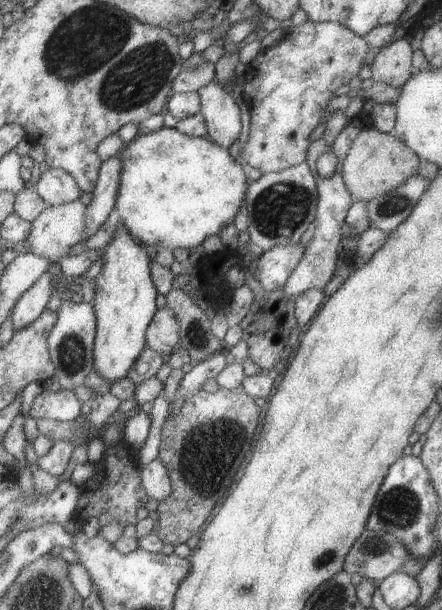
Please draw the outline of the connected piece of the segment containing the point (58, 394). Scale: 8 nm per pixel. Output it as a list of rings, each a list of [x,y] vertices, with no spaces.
[[[58,389],[44,390],[35,396],[27,415],[37,419],[53,419],[56,421],[70,421],[81,416],[80,403],[73,391]]]

